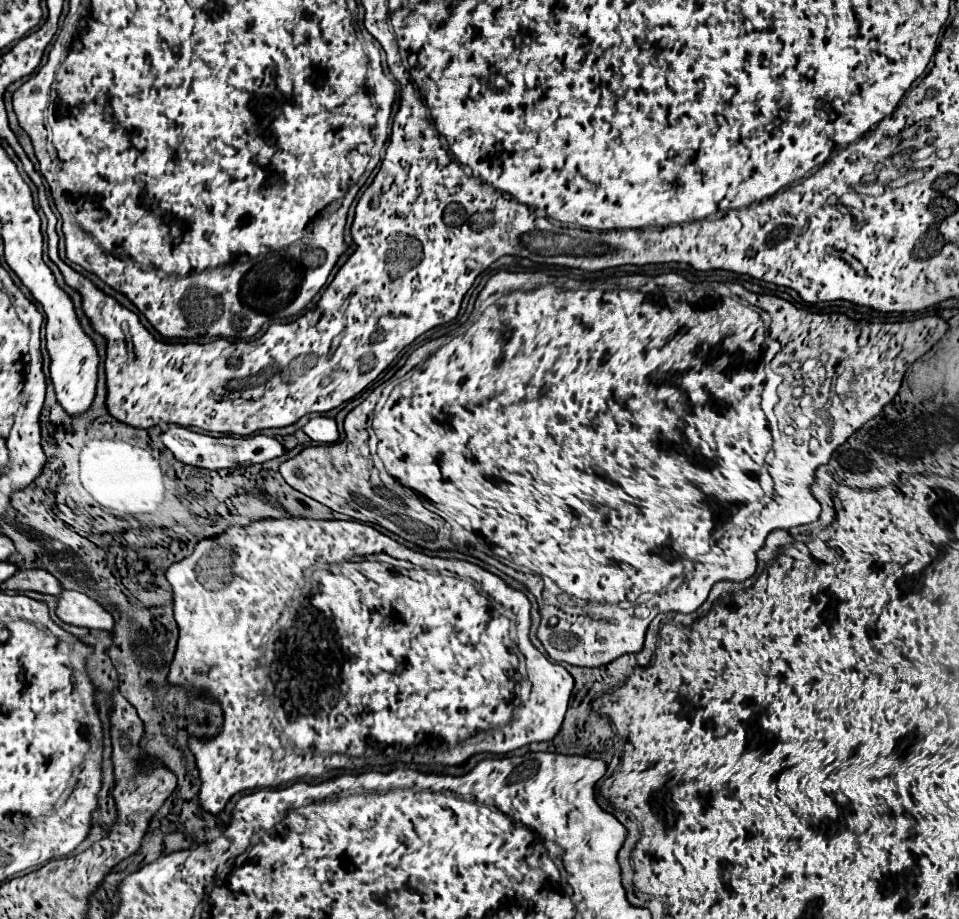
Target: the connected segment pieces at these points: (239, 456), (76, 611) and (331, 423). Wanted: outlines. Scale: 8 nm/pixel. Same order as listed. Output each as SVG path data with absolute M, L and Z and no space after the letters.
M169 426L167 432L163 432L161 436L163 444L175 454L177 460L191 464L191 466L199 466L199 468L207 468L207 470L219 470L219 468L237 468L237 466L245 466L245 464L263 464L267 460L279 458L285 454L285 448L281 446L279 440L265 436L265 434L257 434L257 436L223 436L223 438L213 438L209 434L201 434L201 432L191 432L189 428L181 428L181 426Z
M75 590L61 592L55 612L59 620L65 624L97 628L97 630L113 628L113 616L109 616L109 612L105 612L101 604L97 604L93 598Z
M311 416L309 422L303 426L303 432L311 440L321 442L321 444L333 444L339 438L335 420L333 418L327 418L327 416Z

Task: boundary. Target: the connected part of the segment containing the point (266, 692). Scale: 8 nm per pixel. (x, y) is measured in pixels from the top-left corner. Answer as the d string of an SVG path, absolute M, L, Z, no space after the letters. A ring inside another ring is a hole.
M279 518L279 520L261 520L261 522L253 522L253 524L251 524L251 526L247 526L247 528L229 528L225 534L221 534L221 536L217 536L217 538L209 538L209 540L199 542L199 544L197 544L197 548L195 548L195 552L193 552L189 558L185 558L185 560L181 560L181 562L173 564L173 566L167 570L167 580L169 580L169 584L173 586L173 592L175 592L175 620L177 620L177 624L179 624L179 642L177 642L175 660L173 660L173 664L171 664L169 682L171 682L171 684L181 684L181 686L185 686L185 688L205 688L205 690L209 692L209 696L213 696L213 698L217 698L217 700L219 700L219 704L223 706L223 714L225 714L225 722L223 722L225 726L223 726L223 730L219 732L219 736L215 736L215 738L211 738L211 740L197 740L197 738L191 738L191 740L189 740L189 748L191 748L191 750L193 750L193 754L195 754L197 768L199 768L199 774L201 774L201 792L199 792L199 802L201 802L201 806L203 806L207 812L211 812L211 814L221 812L221 810L223 810L223 806L227 804L227 800L229 800L235 792L241 792L241 790L247 790L247 788L269 788L269 786L281 786L281 784L287 784L287 782L291 782L291 780L297 780L297 778L303 778L303 776L305 776L305 778L309 778L309 776L319 778L319 776L323 776L325 772L331 772L331 770L353 770L353 768L355 768L353 760L365 762L365 766L367 766L367 764L377 762L377 754L381 756L381 760L385 760L383 764L393 764L393 762L405 762L405 764L431 764L431 762L435 762L435 764L461 764L461 762L465 762L469 756L479 754L479 752L507 754L507 752L517 750L517 748L521 748L521 746L525 746L525 744L555 738L555 736L557 736L557 732L559 732L559 728L561 728L563 716L565 716L565 712L567 712L569 694L571 694L571 690L573 690L573 676L571 676L571 674L567 674L567 670L563 670L563 666L561 666L561 664L547 660L547 658L545 658L545 656L543 656L543 654L541 654L541 652L539 652L539 650L537 650L537 648L529 642L529 631L532 623L530 613L531 603L527 600L527 596L525 596L523 592L509 588L509 586L507 586L507 584L505 584L499 576L495 576L495 574L491 574L491 572L483 570L483 568L481 568L481 566L477 566L477 564L469 564L469 562L463 562L463 560L431 558L431 556L425 556L425 554L419 554L419 552L415 552L415 554L413 554L413 550L411 550L411 548L407 548L407 546L403 546L403 544L395 542L393 538L389 538L389 536L385 536L385 534L377 532L377 530L375 530L375 528L371 528L369 524L351 522L351 520L349 520L349 522L343 522L343 520L329 520L329 522L325 520L325 522L321 522L321 520L305 520L305 518ZM379 552L385 552L387 556L393 556L393 558L397 558L397 560L409 560L411 564L417 566L417 570L401 570L401 572L397 572L397 570L387 570L387 568L385 568L385 564L381 564L381 562L369 562L369 560L365 560L365 558L369 558L369 556L373 556L373 554L379 554ZM308 570L309 572L317 570L317 572L313 574L311 585L305 578L305 572ZM444 570L457 574L457 576L471 578L471 580L473 580L473 584L475 584L475 586L477 586L477 588L479 588L485 596L483 596L477 588L473 588L473 584L441 574L441 571ZM510 631L513 631L513 633L516 632L516 636L513 636L513 641L510 637ZM520 658L521 662L525 664L525 670L527 670L527 676L529 676L529 682L531 682L531 694L529 694L529 700L525 700L525 702L519 702L519 700L517 700L517 680L515 680L515 674L517 674L517 666L520 665ZM327 760L329 760L329 762L333 760L333 766L325 770L325 762L327 762Z

